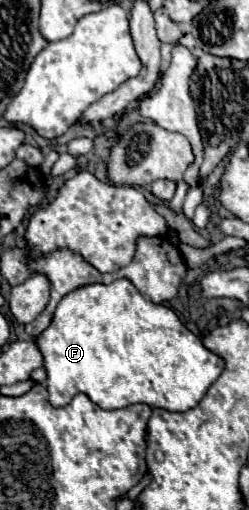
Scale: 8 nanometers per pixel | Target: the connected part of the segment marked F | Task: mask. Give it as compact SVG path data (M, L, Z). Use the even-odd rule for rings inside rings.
M117 279L109 285L85 285L65 295L49 329L37 337L37 345L45 359L47 391L53 407L65 407L77 393L85 393L101 409L147 403L167 411L187 411L203 399L209 385L225 369L225 361L205 349L201 339L179 321L173 309L145 299L127 279Z

